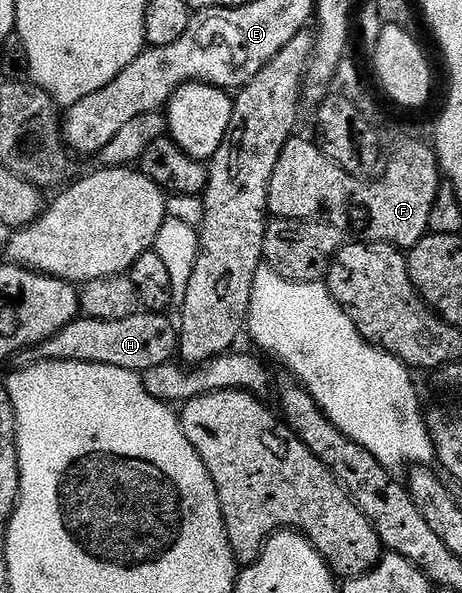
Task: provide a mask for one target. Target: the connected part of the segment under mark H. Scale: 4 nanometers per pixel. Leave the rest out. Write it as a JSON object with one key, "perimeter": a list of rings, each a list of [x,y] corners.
{"perimeter":[[[138,312],[123,320],[99,320],[79,316],[45,342],[22,350],[19,355],[20,365],[27,367],[34,362],[94,362],[144,372],[147,368],[174,361],[178,353],[178,327],[174,319],[172,322],[165,317],[169,316],[161,312]]]}

